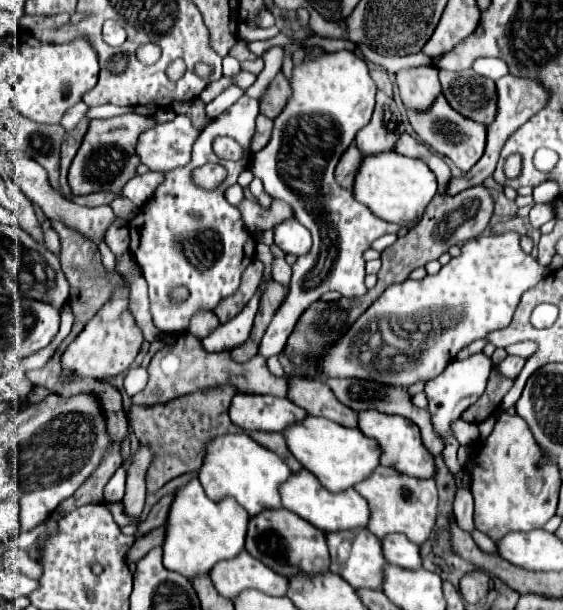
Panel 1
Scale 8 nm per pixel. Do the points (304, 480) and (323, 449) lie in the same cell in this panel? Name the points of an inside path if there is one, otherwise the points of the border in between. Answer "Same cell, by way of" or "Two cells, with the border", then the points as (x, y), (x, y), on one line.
Two cells, with the border (304, 467), (311, 474), (314, 474), (317, 480), (320, 480), (320, 483), (331, 492), (344, 492), (347, 491), (347, 488), (354, 487)

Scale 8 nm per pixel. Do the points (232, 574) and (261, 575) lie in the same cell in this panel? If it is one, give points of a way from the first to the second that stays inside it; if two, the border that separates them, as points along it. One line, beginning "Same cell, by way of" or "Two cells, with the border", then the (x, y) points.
Same cell, by way of (246, 573)

